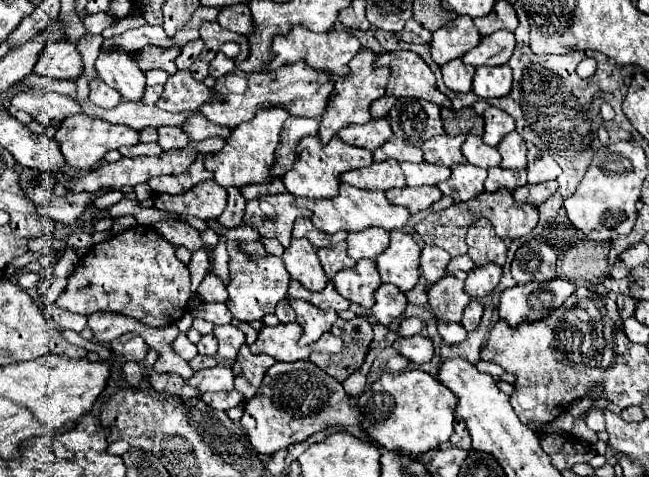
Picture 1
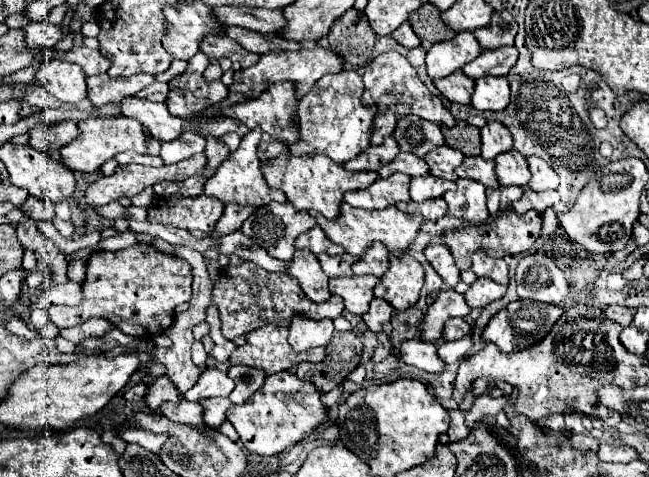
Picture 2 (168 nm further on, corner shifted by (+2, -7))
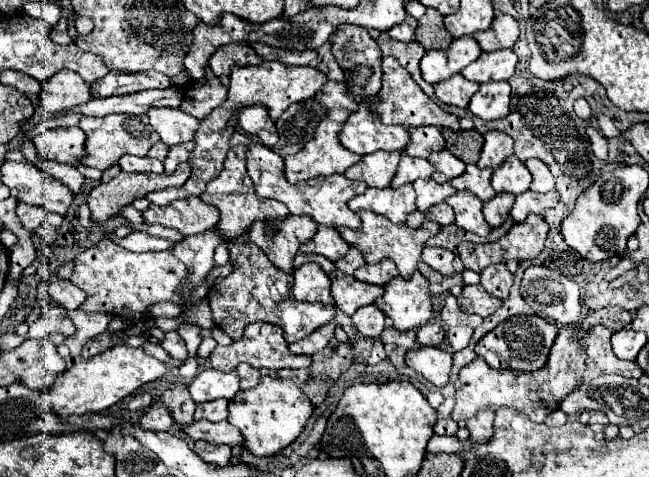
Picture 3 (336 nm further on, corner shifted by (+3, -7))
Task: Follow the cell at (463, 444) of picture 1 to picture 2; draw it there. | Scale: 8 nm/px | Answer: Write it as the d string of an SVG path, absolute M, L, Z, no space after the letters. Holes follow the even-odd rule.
M451 410L449 414L451 414L451 426L445 434L441 434L441 438L439 438L441 444L459 442L459 440L469 436L469 428L465 426L465 414L461 410Z

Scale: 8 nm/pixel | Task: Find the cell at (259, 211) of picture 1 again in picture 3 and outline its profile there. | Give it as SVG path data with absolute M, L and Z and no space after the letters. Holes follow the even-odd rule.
M288 216L284 224L254 224L248 238L268 256L268 260L282 272L292 272L292 260L300 244L316 234L318 224L306 216Z

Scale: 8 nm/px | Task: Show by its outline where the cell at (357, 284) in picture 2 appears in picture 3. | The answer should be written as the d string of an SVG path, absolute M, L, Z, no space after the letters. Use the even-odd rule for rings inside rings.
M298 252L294 258L294 268L302 262L316 262L320 268L328 272L328 276L332 278L332 298L336 300L338 310L342 310L348 316L352 316L358 308L366 304L374 304L374 300L382 294L382 286L366 284L356 280L354 276L338 272L330 260L324 260L324 256L308 256Z

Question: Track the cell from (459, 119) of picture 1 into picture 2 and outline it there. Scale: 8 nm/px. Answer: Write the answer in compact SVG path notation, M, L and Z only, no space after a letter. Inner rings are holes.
M457 122L455 126L441 126L441 132L445 136L447 146L453 146L461 150L465 156L477 156L481 142L479 142L479 128L467 124L467 122Z

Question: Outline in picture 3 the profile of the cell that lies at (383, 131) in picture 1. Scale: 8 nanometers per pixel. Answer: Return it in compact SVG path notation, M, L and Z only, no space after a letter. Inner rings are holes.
M372 152L362 156L344 174L352 180L364 180L372 188L388 188L396 174L398 160L400 152Z

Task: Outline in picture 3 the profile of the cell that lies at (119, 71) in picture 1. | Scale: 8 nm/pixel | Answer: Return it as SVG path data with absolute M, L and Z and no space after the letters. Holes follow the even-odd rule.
M154 108L152 112L148 112L150 124L154 126L154 130L160 134L162 142L168 146L176 146L176 144L184 144L194 140L196 128L200 126L200 120L194 116L188 116L186 112L178 110L178 108Z

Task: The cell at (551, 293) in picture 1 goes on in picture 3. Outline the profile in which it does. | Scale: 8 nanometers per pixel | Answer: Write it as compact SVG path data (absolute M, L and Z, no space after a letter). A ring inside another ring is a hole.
M514 316L502 324L498 324L492 332L488 332L474 348L474 352L488 362L494 370L514 370L514 372L534 372L544 368L550 348L558 336L558 326L548 324L548 320L540 316Z

